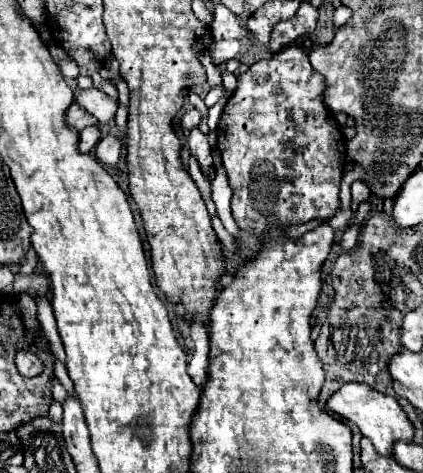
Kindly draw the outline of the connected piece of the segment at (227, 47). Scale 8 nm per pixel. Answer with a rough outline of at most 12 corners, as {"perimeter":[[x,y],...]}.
{"perimeter":[[218,40],[210,50],[214,64],[226,64],[240,52],[238,40]]}

